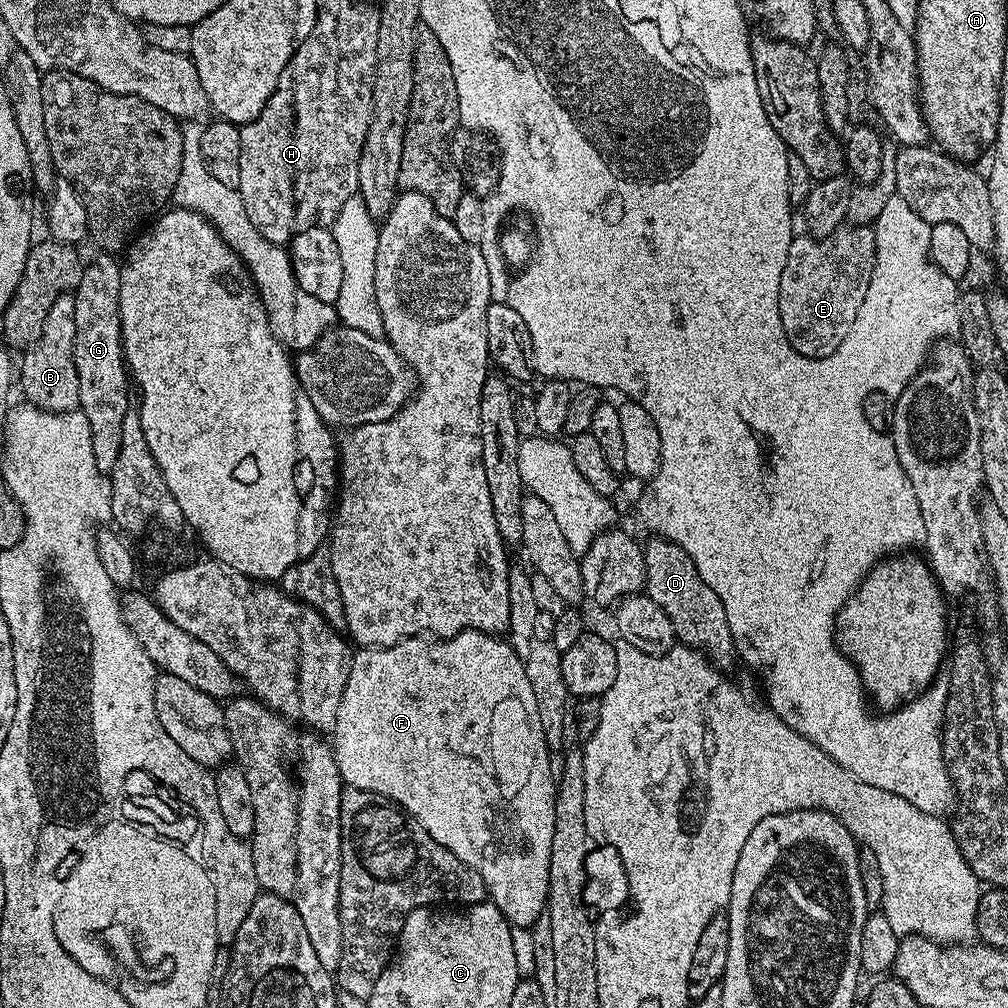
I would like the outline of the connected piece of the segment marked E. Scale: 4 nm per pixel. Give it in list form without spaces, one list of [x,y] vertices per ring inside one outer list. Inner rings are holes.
[[[849,223],[847,226],[841,226],[838,231],[829,236],[793,235],[792,241],[790,242],[790,254],[786,254],[786,266],[782,269],[782,282],[778,282],[778,314],[782,318],[782,330],[786,334],[786,338],[790,342],[790,346],[794,350],[798,350],[798,354],[802,354],[806,358],[818,358],[821,360],[823,356],[834,354],[834,350],[838,350],[838,346],[842,346],[846,334],[850,334],[850,330],[854,326],[854,318],[866,298],[866,290],[870,290],[870,278],[874,274],[875,261],[876,229],[867,224]]]

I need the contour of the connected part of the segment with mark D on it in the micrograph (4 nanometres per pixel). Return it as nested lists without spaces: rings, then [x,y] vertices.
[[[652,538],[644,550],[644,586],[643,591],[670,618],[670,626],[674,626],[676,639],[681,645],[695,648],[704,653],[711,663],[724,666],[736,652],[736,643],[732,640],[730,622],[726,622],[726,606],[722,606],[722,598],[702,582],[702,574],[698,574],[698,566],[694,566],[694,558],[682,550],[674,542],[663,538]]]

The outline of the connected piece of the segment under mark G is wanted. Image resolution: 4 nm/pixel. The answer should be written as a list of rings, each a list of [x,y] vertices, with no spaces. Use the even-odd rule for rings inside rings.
[[[96,254],[84,265],[82,282],[78,282],[74,293],[74,366],[78,370],[78,386],[80,387],[79,411],[86,414],[86,422],[90,422],[90,436],[94,446],[94,462],[98,462],[98,470],[111,473],[114,462],[118,462],[118,450],[122,450],[122,422],[130,410],[128,404],[128,384],[130,388],[130,373],[124,363],[124,339],[120,325],[120,293],[121,261],[112,254]]]

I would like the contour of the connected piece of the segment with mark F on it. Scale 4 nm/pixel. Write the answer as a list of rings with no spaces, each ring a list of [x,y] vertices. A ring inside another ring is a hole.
[[[466,628],[464,631],[454,634],[447,638],[427,638],[424,640],[423,635],[411,636],[408,640],[400,640],[394,646],[386,646],[385,648],[362,648],[357,647],[352,653],[352,665],[350,666],[350,674],[346,678],[346,690],[342,690],[342,702],[338,702],[338,718],[336,719],[336,727],[330,733],[330,747],[336,758],[336,765],[340,771],[340,779],[347,787],[357,788],[358,790],[366,790],[373,792],[379,796],[386,796],[393,804],[399,806],[403,811],[407,812],[413,820],[424,827],[426,834],[430,834],[430,838],[434,838],[434,842],[438,842],[442,846],[446,846],[446,850],[450,850],[463,864],[470,866],[478,874],[482,874],[482,882],[488,891],[487,899],[491,903],[498,906],[498,910],[502,910],[502,914],[507,918],[508,923],[513,928],[522,927],[531,929],[532,925],[538,922],[540,916],[545,915],[548,904],[548,883],[550,882],[550,842],[554,838],[554,806],[556,805],[556,786],[557,777],[552,776],[552,760],[550,749],[544,731],[542,730],[542,722],[538,718],[538,702],[534,702],[534,690],[530,690],[530,681],[526,678],[526,670],[522,666],[522,662],[518,658],[516,651],[512,649],[511,643],[507,639],[501,638],[499,635],[490,632],[479,632],[473,628]]]

